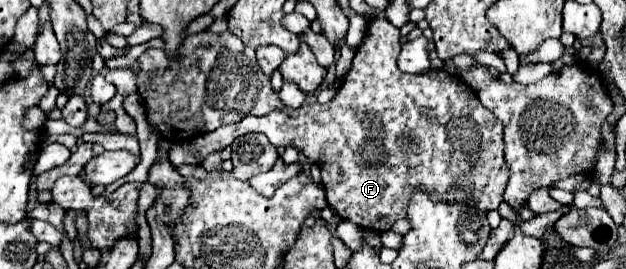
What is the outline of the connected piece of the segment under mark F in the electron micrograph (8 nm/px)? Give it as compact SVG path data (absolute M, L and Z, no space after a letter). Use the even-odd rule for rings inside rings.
M371 19L353 65L329 103L301 105L297 109L283 107L263 117L247 115L237 125L219 127L213 133L175 143L169 151L171 163L177 167L187 163L199 165L207 155L223 151L241 135L263 133L273 145L295 145L311 163L319 165L329 207L333 207L343 221L351 221L361 229L375 233L389 231L397 219L407 217L409 197L413 195L413 189L419 189L421 185L435 197L441 197L441 201L465 201L465 205L473 205L481 211L497 211L509 181L509 167L503 157L505 143L501 121L481 105L477 93L465 85L459 75L447 73L445 69L431 69L419 75L401 73L397 69L402 46L400 39L399 29L387 19Z

